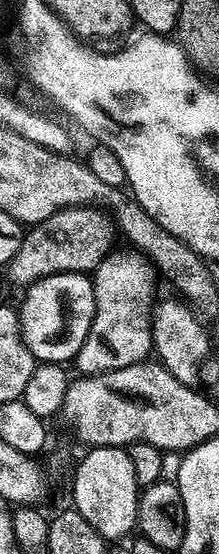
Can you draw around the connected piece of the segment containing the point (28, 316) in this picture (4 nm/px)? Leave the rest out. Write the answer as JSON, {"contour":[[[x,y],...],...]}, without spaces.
{"contour":[[[61,273],[40,278],[39,281],[30,283],[26,290],[27,295],[24,296],[23,303],[18,303],[17,309],[19,311],[19,327],[29,352],[40,363],[58,362],[67,364],[70,358],[76,357],[78,359],[83,347],[87,345],[87,337],[95,319],[94,281],[86,273]]]}

